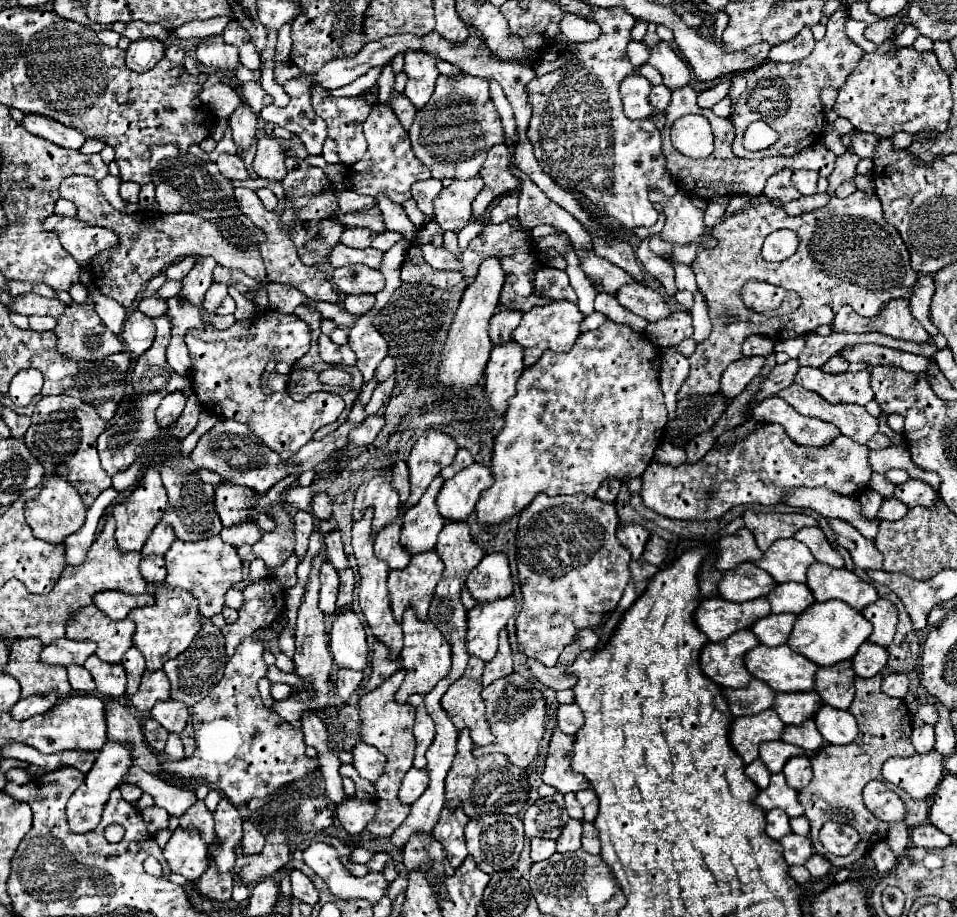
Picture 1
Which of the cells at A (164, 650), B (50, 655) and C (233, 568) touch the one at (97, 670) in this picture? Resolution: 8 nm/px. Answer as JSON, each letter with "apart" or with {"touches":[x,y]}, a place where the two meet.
{"A":"apart","B":{"touches":[87,657]},"C":"apart"}

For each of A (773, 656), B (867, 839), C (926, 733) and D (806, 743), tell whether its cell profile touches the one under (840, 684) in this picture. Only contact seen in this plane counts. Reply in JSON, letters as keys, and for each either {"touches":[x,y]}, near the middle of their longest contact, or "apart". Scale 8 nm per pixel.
{"A":{"touches":[814,678]},"B":{"touches":[854,692]},"C":"apart","D":"apart"}

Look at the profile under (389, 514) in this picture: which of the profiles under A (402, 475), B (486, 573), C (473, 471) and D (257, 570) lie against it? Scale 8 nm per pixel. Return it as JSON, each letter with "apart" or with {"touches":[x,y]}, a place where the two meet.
{"A":{"touches":[394,487]},"B":"apart","C":"apart","D":"apart"}

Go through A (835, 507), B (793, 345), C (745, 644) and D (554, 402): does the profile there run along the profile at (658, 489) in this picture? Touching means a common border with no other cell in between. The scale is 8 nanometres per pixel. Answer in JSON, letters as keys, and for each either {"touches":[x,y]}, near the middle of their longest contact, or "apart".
{"A":{"touches":[820,486]},"B":"apart","C":"apart","D":{"touches":[646,468]}}

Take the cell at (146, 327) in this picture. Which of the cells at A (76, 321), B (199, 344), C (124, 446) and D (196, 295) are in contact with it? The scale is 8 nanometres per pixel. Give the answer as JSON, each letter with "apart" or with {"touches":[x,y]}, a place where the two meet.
{"A":{"touches":[122,341]},"B":"apart","C":{"touches":[153,339]},"D":"apart"}

